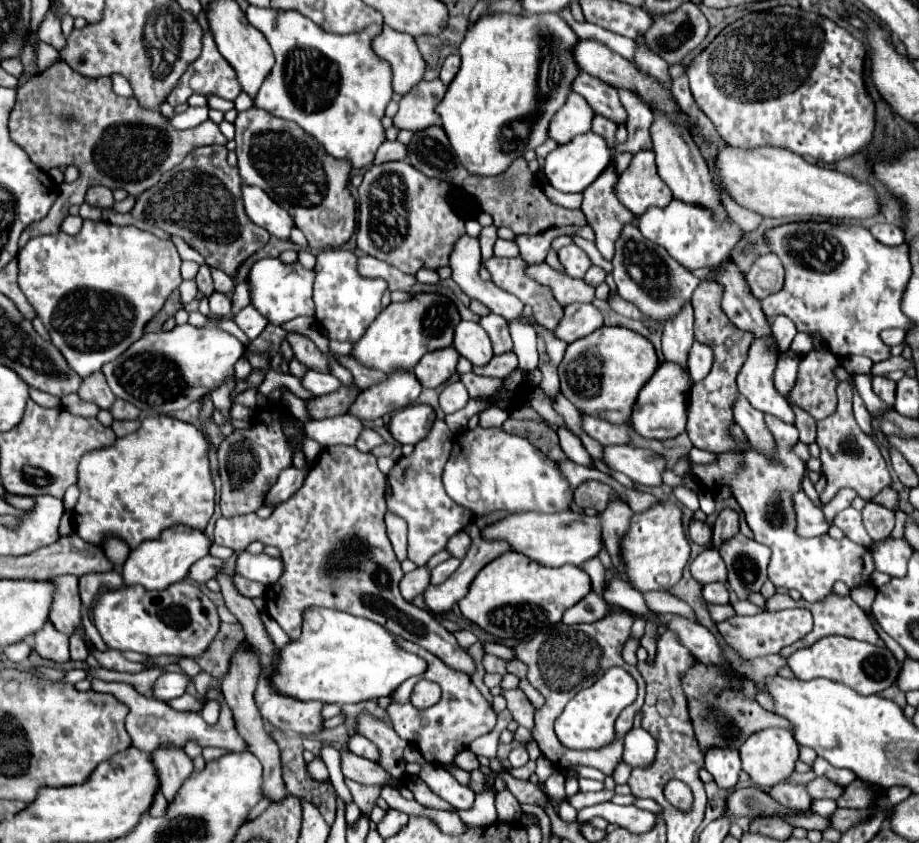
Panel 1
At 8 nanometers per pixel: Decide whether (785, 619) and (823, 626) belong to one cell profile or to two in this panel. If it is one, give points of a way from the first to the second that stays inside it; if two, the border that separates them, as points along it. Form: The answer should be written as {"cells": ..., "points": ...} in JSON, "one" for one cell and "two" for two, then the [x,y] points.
{"cells":"two","points":[[767,611],[780,611],[794,608],[803,608],[808,609],[813,616],[813,630],[805,638],[798,640],[794,645],[786,646],[779,654]]}

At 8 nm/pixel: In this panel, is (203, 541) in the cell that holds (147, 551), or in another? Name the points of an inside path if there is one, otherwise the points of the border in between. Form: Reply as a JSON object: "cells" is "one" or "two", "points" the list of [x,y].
{"cells":"one","points":[[175,546]]}

